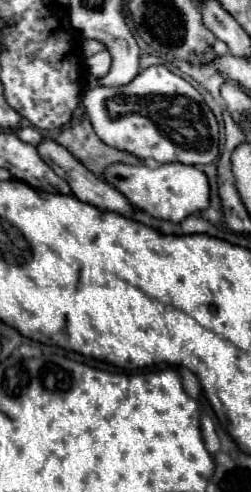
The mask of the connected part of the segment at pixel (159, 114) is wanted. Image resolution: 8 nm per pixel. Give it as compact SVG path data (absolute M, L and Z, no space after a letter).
M153 65L143 69L131 83L121 87L103 87L85 91L81 95L81 105L85 107L95 133L107 141L107 145L115 145L115 149L123 149L127 153L137 155L139 159L155 159L159 163L185 163L185 165L209 165L219 155L219 129L215 115L203 101L201 93L179 75L171 73L165 65Z

